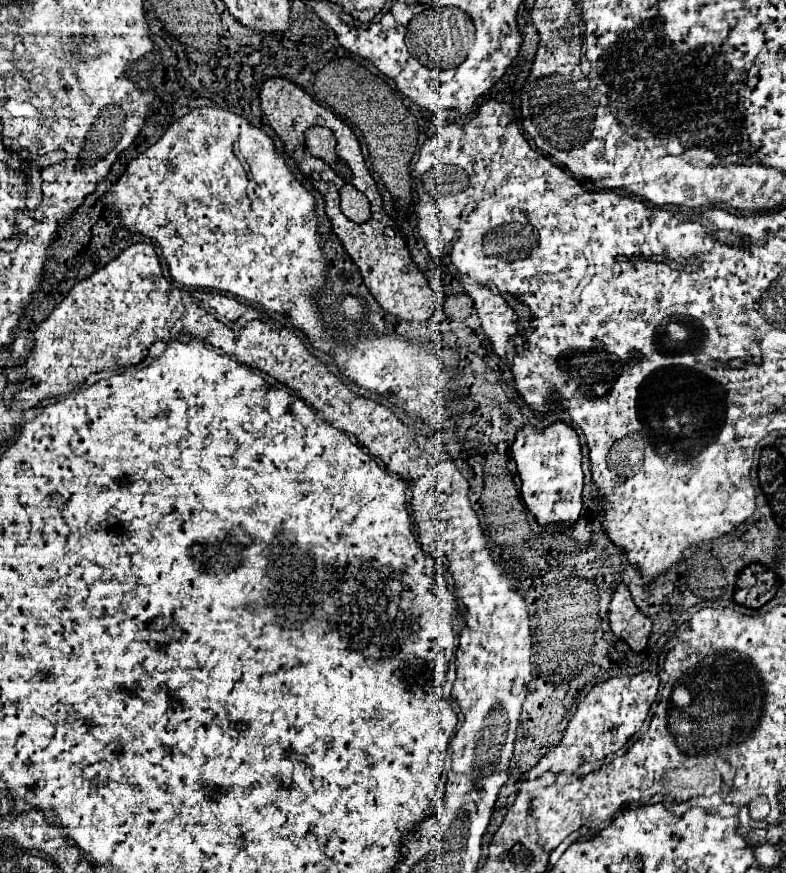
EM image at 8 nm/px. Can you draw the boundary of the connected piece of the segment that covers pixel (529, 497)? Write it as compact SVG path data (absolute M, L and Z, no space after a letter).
M563 422L549 426L545 430L521 428L513 442L513 460L517 464L517 472L521 478L521 498L531 514L537 518L541 528L557 524L557 526L573 526L581 514L581 490L583 490L583 470L581 470L581 446L575 430Z

